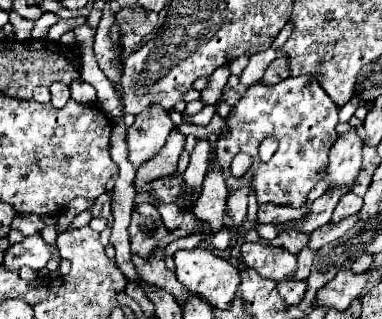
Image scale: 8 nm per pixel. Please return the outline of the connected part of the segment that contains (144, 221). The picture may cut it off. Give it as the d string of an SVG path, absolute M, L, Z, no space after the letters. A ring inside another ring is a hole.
M142 203L132 211L130 221L130 249L134 255L148 259L158 243L168 235L158 209L152 203Z

